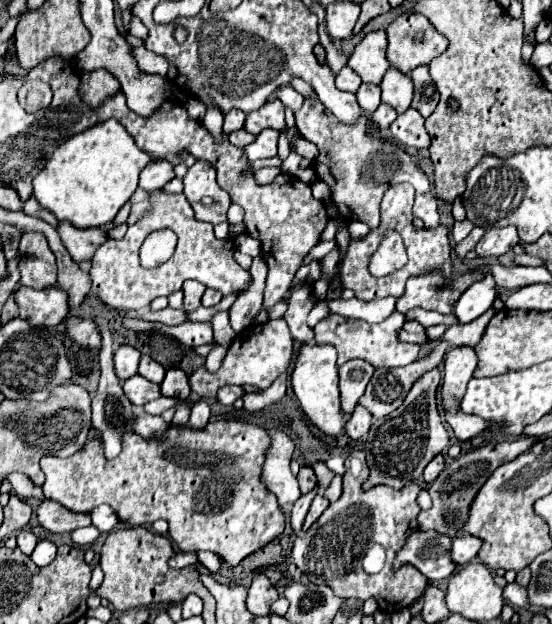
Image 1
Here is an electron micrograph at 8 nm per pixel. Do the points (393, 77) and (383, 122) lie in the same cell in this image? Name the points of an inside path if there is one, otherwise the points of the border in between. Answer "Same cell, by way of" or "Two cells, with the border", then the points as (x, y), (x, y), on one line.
Two cells, with the border (381, 103), (389, 104), (390, 106), (392, 106), (392, 108), (394, 108), (394, 110), (396, 110), (396, 112), (399, 115)

